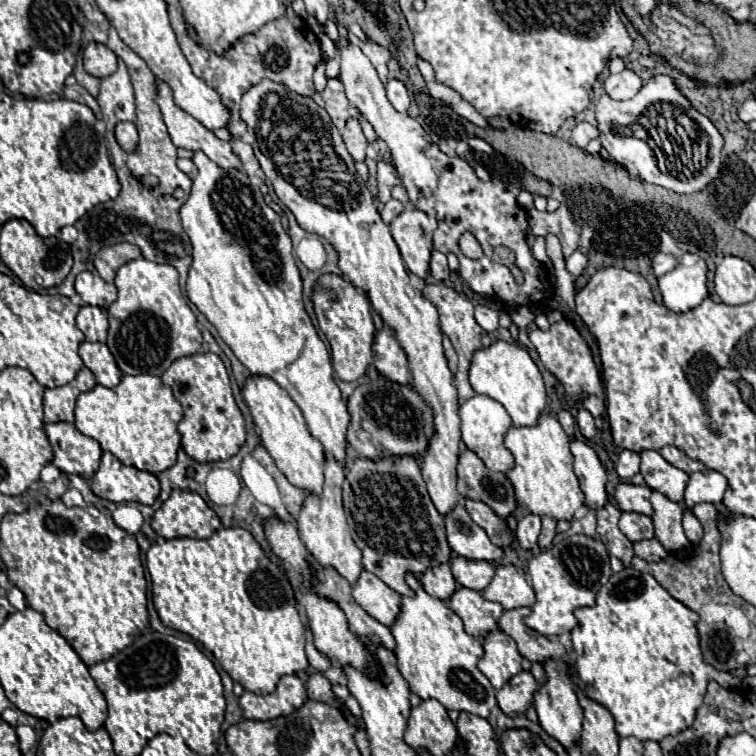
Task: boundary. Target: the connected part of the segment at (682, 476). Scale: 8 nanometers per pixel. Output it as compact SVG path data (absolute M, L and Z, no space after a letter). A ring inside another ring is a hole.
M641 452L641 474L651 490L665 494L673 502L683 500L683 490L689 476L683 470L671 466L659 452Z

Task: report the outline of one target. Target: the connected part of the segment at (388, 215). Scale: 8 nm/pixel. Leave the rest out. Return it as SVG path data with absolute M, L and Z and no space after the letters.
M389 200L389 202L383 206L383 210L381 210L381 218L383 218L385 224L389 224L389 222L391 222L395 216L399 216L403 210L405 210L405 206L403 206L399 200Z

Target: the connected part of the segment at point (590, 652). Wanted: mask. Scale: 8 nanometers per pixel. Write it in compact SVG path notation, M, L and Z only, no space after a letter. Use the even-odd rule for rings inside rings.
M625 568L613 574L599 590L597 604L593 608L577 608L573 614L579 620L577 630L571 632L573 650L577 656L575 668L579 684L591 700L603 704L613 714L615 730L619 736L635 736L643 742L659 742L665 736L679 734L693 724L697 708L701 706L707 684L711 680L735 680L735 688L741 686L735 676L715 670L703 660L699 632L695 626L699 616L675 600L651 574L643 574L633 568Z

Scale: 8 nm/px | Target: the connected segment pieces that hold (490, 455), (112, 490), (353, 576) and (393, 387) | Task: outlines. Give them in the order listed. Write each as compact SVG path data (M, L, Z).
M475 394L473 398L465 400L459 406L459 418L461 418L461 440L463 440L463 444L471 452L475 452L491 472L503 472L505 474L513 466L513 456L503 446L503 434L511 426L511 418L505 412L505 408L489 396Z
M111 452L101 456L101 466L91 478L91 490L111 502L153 504L161 492L159 480L151 472L121 464Z
M333 458L325 460L325 486L323 486L323 494L315 496L315 494L307 494L305 504L301 508L301 514L297 518L299 524L299 536L305 544L305 548L309 550L309 554L323 566L323 568L335 568L349 584L355 584L357 578L361 576L363 564L361 564L361 552L355 546L351 534L349 534L349 526L347 526L347 518L343 512L343 504L341 504L341 486L345 480L345 466L337 464Z
M377 370L367 372L365 382L349 396L347 408L351 414L347 442L359 458L381 460L383 456L411 456L419 460L433 440L433 410L425 398L421 398L413 386L391 382Z

